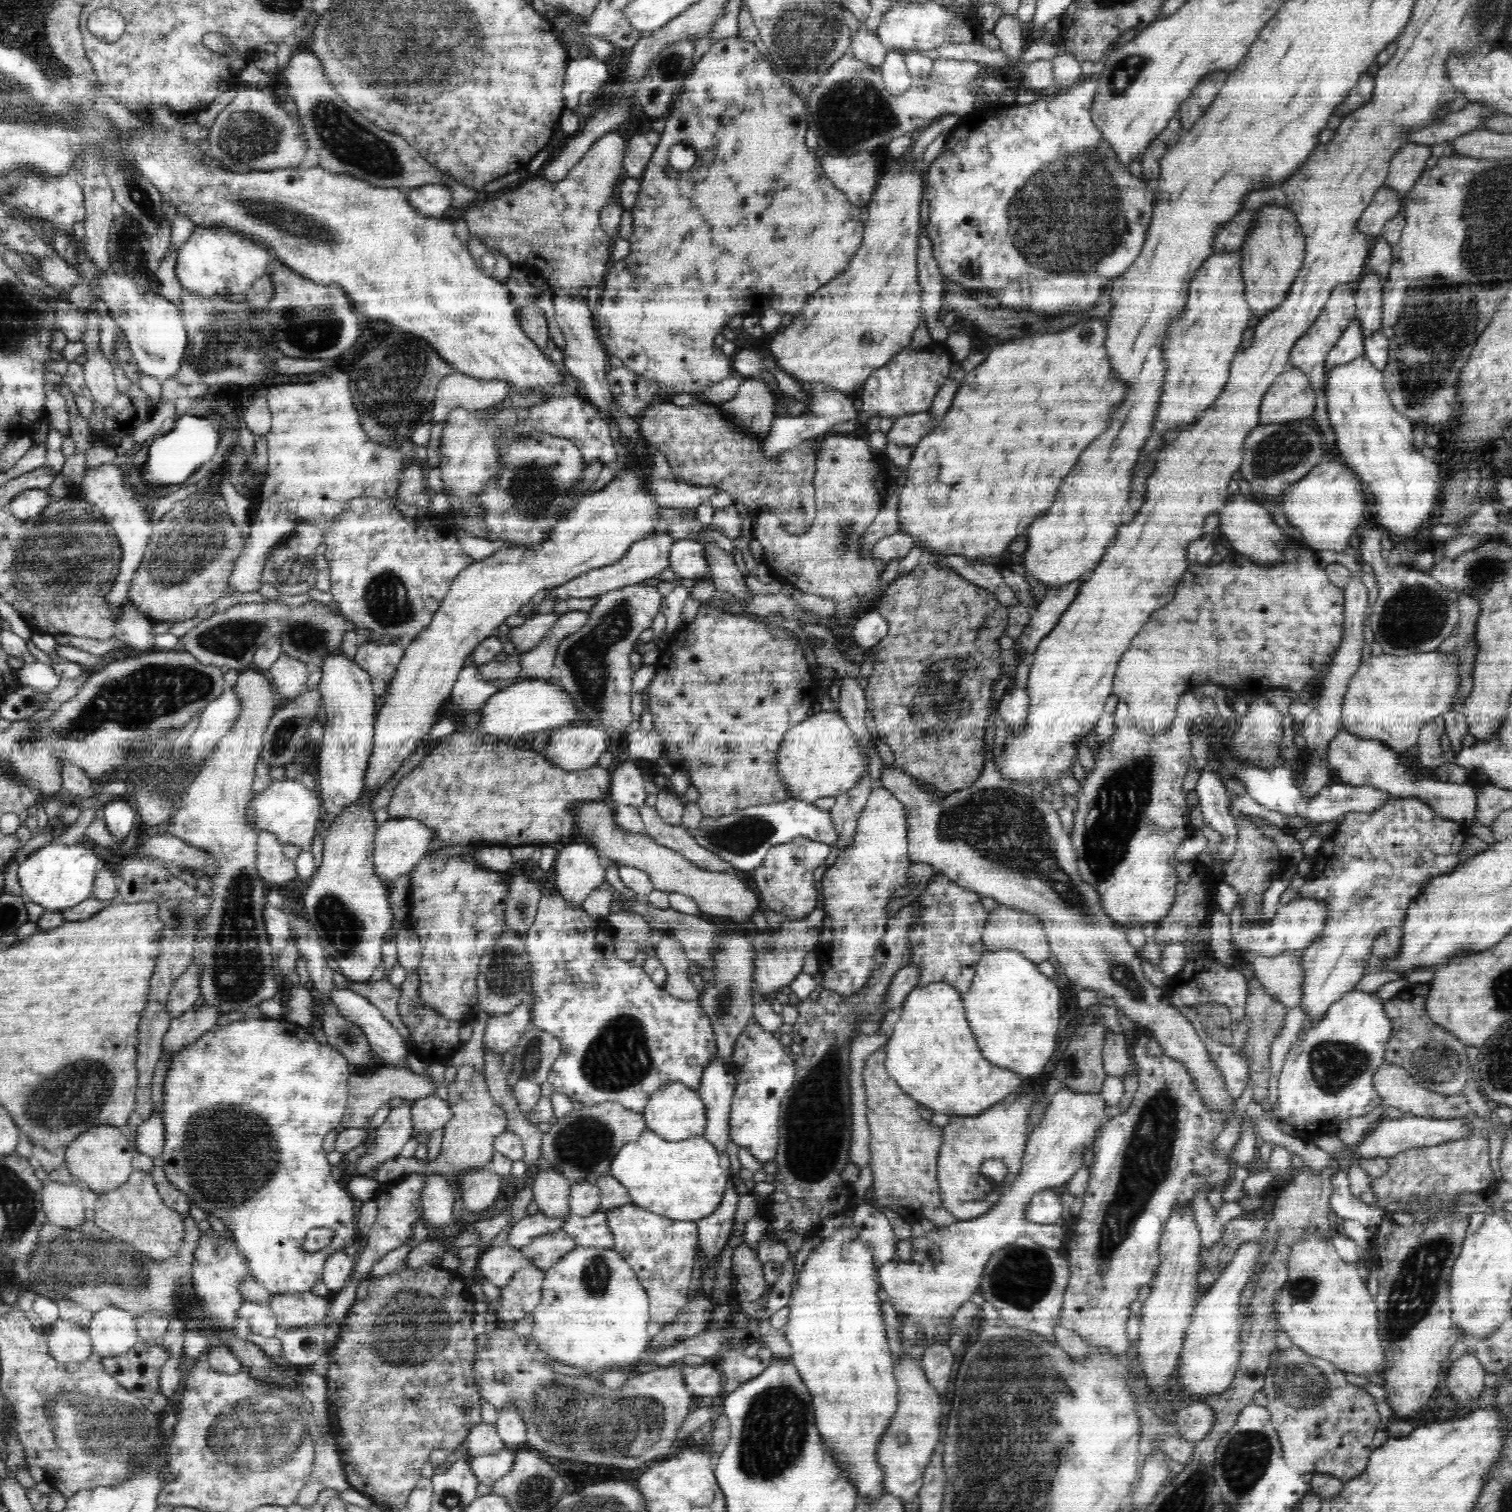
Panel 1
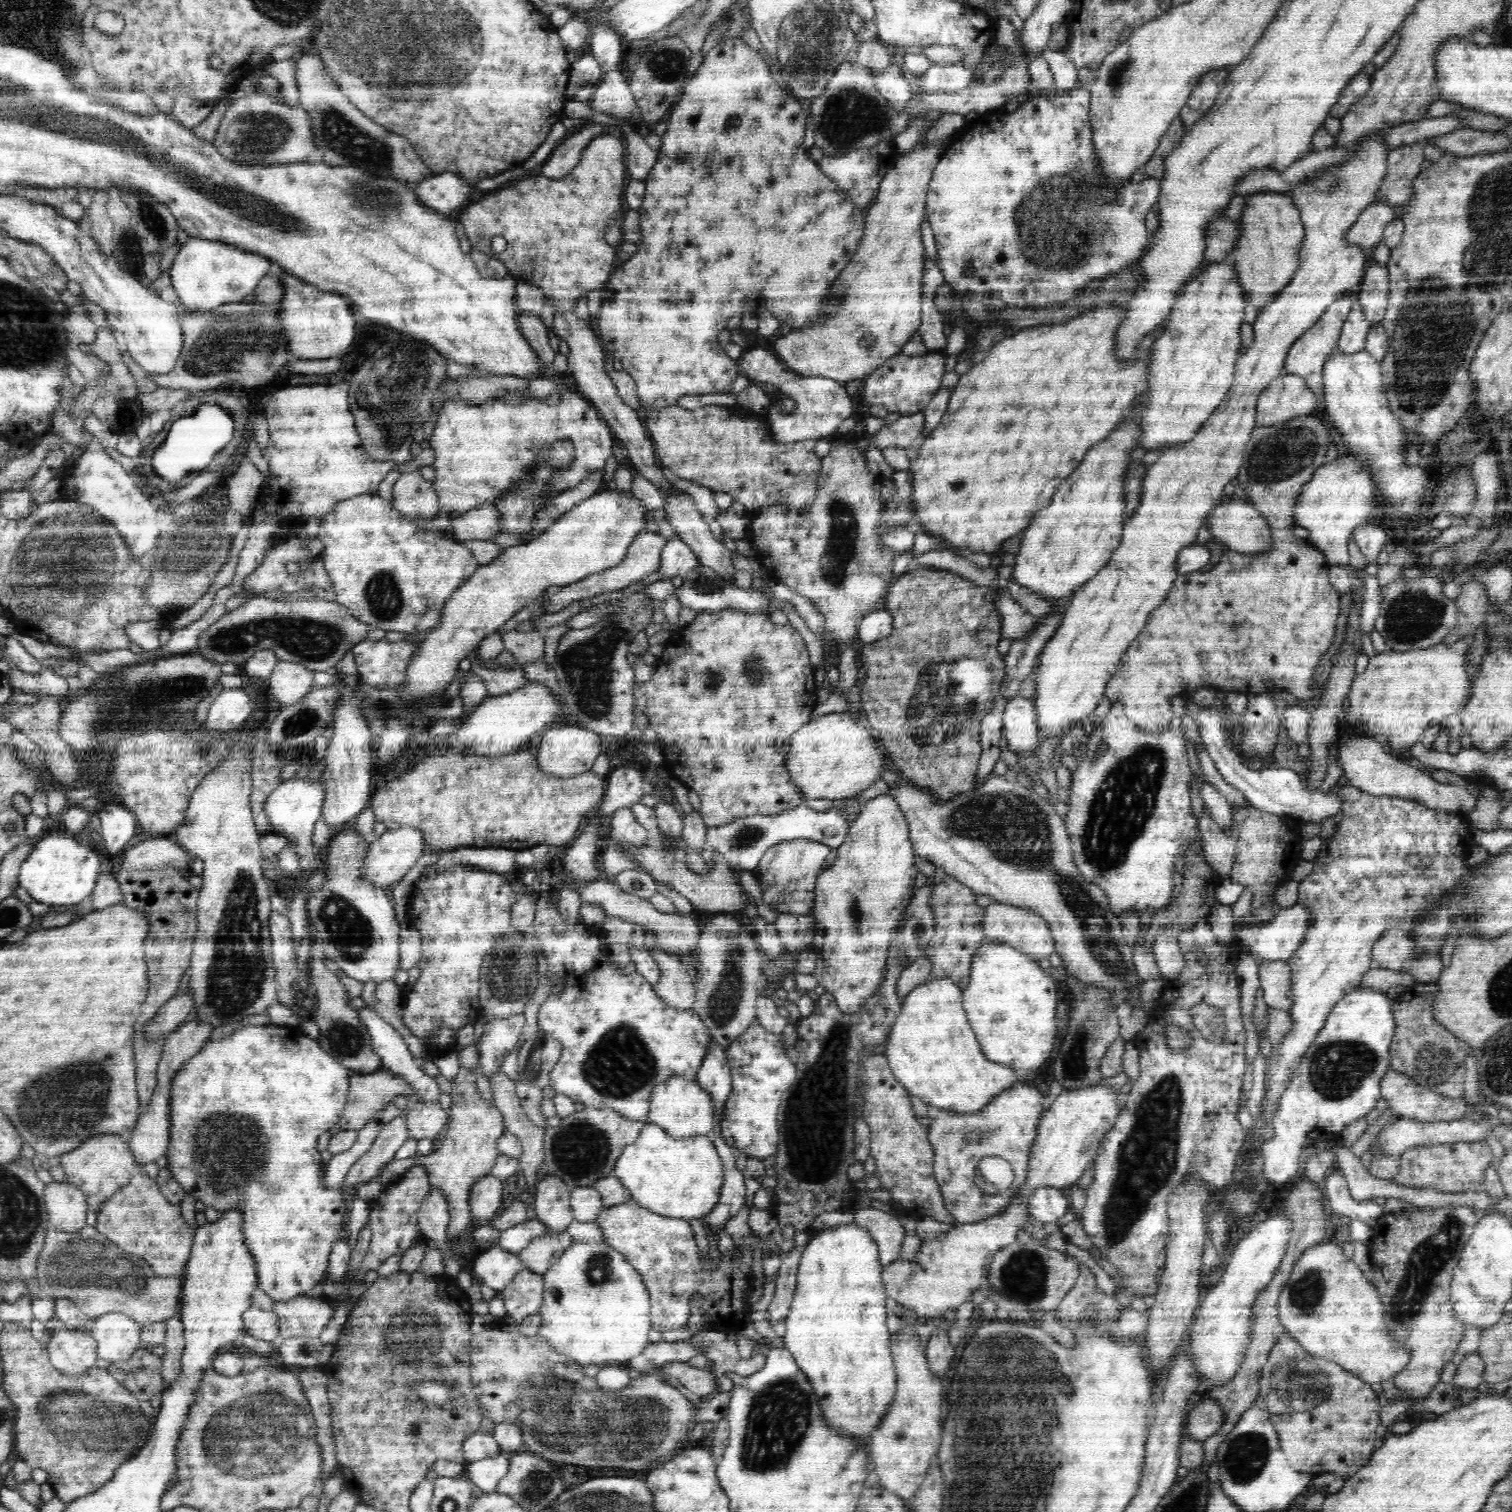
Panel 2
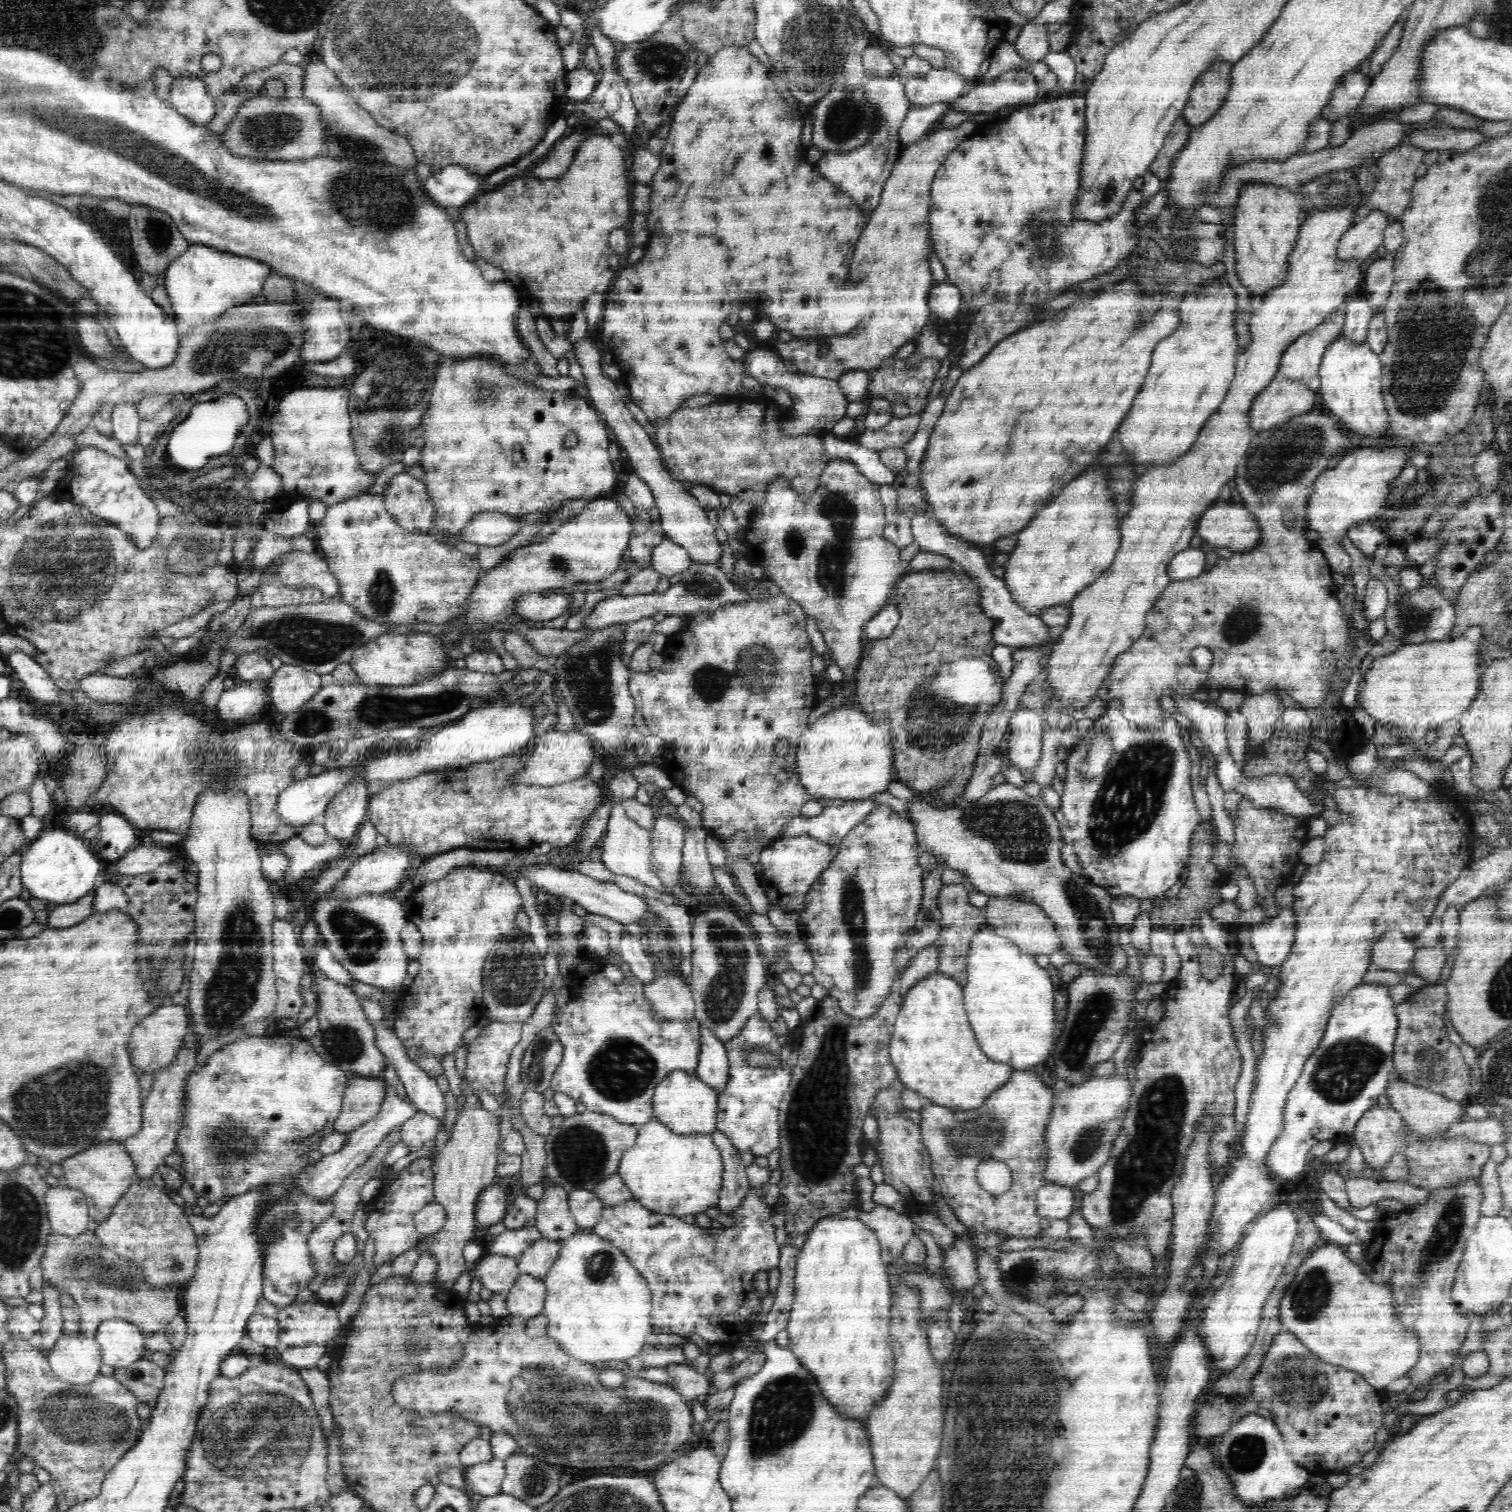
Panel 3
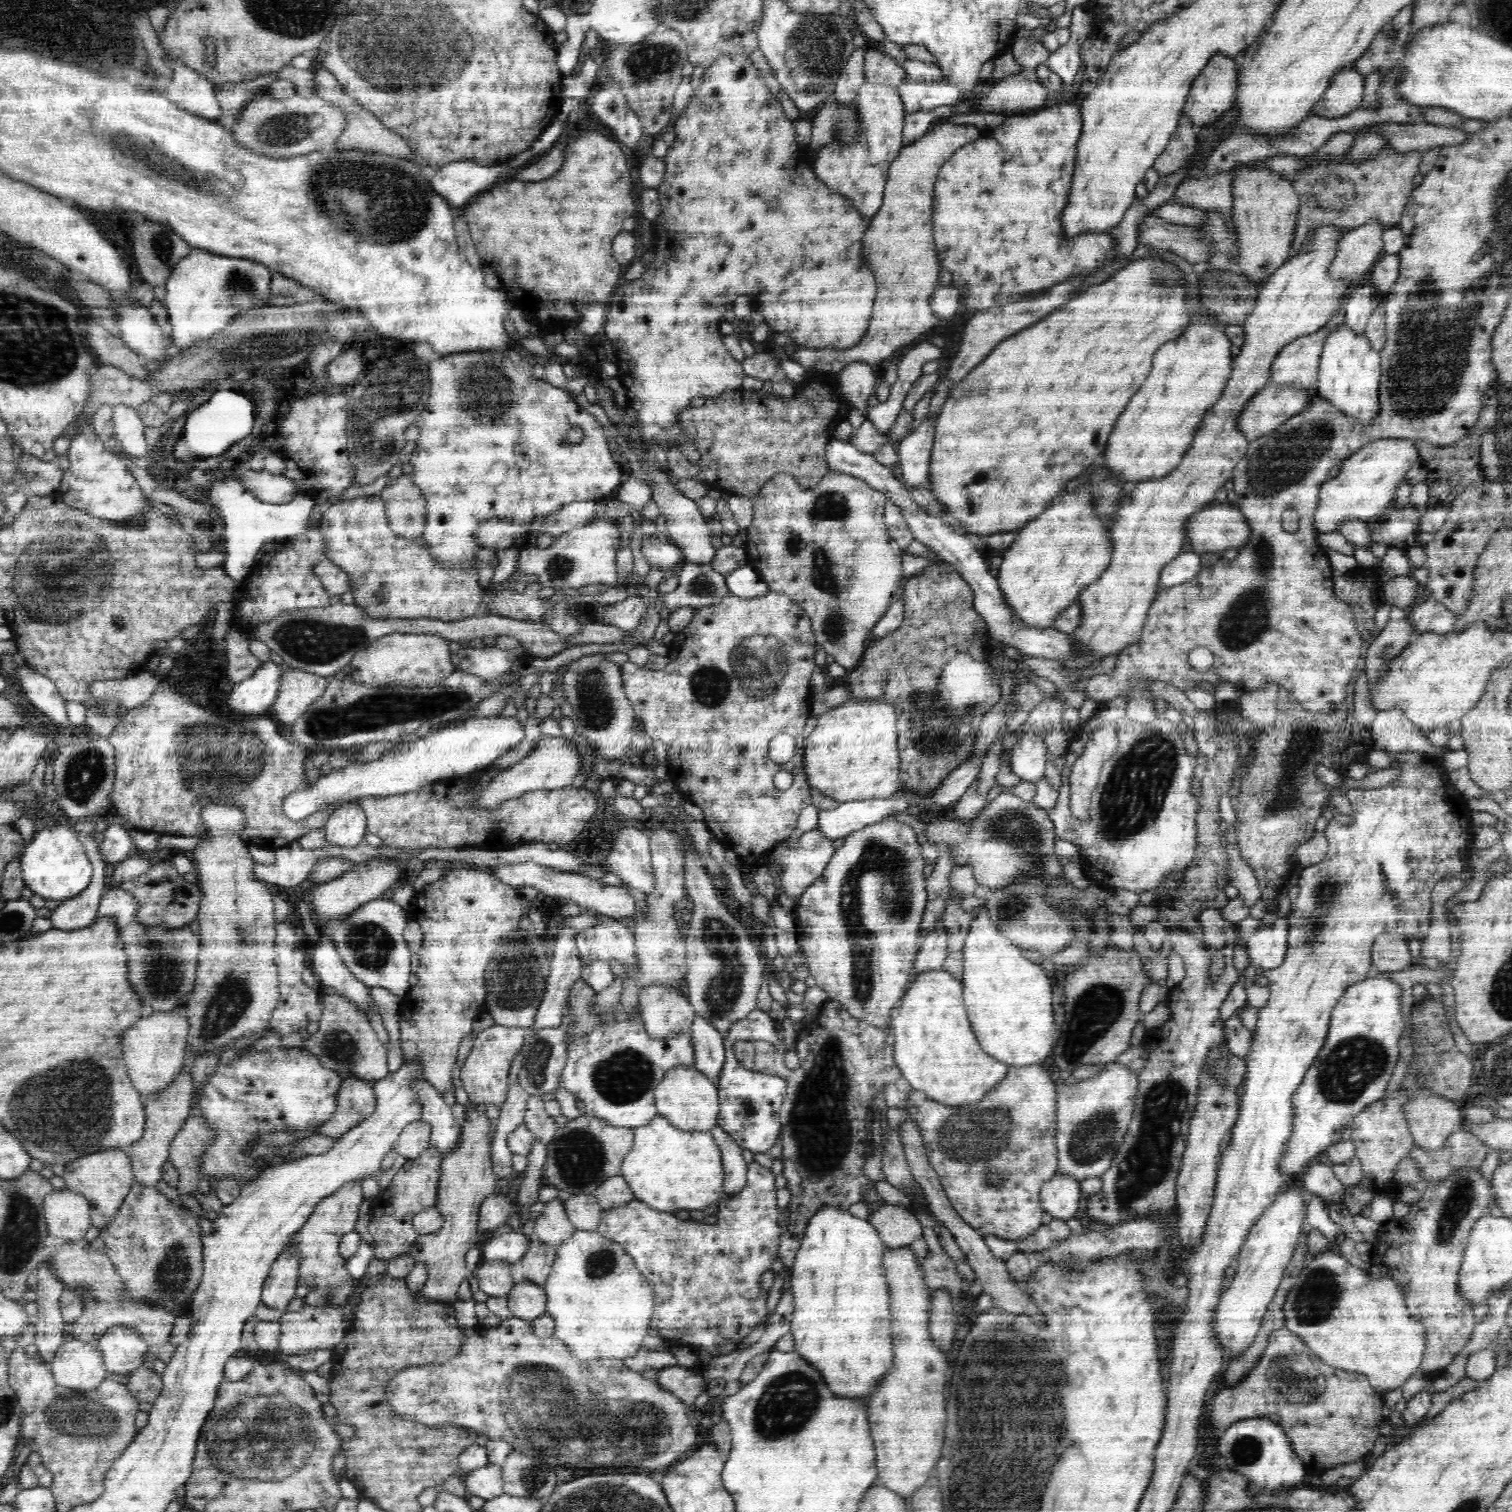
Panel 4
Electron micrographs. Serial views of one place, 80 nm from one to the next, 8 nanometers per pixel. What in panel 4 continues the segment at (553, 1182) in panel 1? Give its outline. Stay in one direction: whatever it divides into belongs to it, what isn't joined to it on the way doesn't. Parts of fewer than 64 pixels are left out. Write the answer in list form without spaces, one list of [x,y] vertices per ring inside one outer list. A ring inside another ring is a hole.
[[[558,1198],[546,1203],[546,1210],[535,1220],[533,1239],[557,1249],[576,1231],[563,1204]]]

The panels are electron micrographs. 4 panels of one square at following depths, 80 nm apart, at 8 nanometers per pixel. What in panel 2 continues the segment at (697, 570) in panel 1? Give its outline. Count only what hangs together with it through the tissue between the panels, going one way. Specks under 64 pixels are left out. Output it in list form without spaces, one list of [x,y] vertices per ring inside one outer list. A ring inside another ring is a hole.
[[[670,539],[661,548],[660,564],[657,571],[663,578],[682,576],[687,578],[694,568],[699,567],[698,557],[680,539]]]

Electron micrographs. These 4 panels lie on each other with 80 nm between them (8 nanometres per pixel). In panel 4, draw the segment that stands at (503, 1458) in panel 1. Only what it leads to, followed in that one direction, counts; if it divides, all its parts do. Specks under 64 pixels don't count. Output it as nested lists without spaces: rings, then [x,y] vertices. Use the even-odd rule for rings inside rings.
[[[501,1465],[480,1466],[463,1477],[468,1495],[478,1496],[486,1501],[505,1493]]]

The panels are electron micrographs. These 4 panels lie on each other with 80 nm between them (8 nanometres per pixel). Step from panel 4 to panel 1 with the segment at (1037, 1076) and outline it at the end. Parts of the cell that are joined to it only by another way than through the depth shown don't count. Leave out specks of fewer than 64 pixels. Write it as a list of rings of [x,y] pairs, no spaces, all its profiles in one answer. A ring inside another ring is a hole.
[[[1020,1096],[1014,1102],[1010,1102],[1009,1106],[1000,1101],[974,1117],[951,1118],[948,1124],[941,1128],[942,1144],[937,1158],[940,1198],[945,1209],[951,1212],[958,1221],[986,1214],[1000,1200],[999,1191],[1001,1188],[996,1188],[997,1192],[986,1193],[984,1198],[974,1198],[972,1195],[976,1184],[976,1172],[980,1170],[985,1160],[998,1159],[1008,1167],[1008,1176],[1002,1186],[1006,1186],[1018,1178],[1029,1140],[1026,1128],[1028,1128],[1029,1111],[1032,1106],[1032,1098]]]

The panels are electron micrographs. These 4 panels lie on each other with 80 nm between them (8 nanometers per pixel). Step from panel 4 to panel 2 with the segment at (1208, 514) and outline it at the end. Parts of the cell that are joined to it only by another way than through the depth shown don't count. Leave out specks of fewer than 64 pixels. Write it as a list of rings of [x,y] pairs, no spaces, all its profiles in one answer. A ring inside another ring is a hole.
[[[1234,496],[1230,502],[1222,502],[1220,506],[1213,508],[1208,516],[1206,526],[1210,531],[1212,541],[1234,553],[1256,554],[1265,553],[1270,550],[1272,544],[1272,533],[1266,524],[1266,519],[1254,505],[1244,498]]]

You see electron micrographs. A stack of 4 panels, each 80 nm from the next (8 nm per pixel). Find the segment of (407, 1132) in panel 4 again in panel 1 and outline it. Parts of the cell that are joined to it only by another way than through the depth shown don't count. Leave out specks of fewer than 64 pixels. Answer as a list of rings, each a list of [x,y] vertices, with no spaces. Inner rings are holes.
[[[434,1094],[416,1099],[411,1106],[411,1115],[415,1132],[430,1134],[438,1128],[444,1129],[453,1114],[448,1101]]]

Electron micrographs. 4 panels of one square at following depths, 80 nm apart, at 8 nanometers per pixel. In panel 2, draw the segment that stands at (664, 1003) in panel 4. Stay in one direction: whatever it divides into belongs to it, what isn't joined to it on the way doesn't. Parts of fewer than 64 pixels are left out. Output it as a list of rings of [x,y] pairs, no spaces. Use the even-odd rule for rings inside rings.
[[[662,948],[652,949],[651,955],[661,970],[654,994],[676,1010],[690,1010],[695,1001],[693,978],[687,972],[686,959],[678,954],[668,954]]]

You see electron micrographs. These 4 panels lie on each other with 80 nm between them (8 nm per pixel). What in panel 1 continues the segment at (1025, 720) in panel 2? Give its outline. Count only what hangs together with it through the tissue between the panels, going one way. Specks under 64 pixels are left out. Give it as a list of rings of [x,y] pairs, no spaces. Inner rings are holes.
[[[1012,684],[1010,690],[1006,690],[1004,698],[998,703],[998,712],[1005,722],[1007,732],[1014,734],[1024,726],[1024,720],[1028,716],[1028,706],[1030,706],[1030,697],[1026,689],[1019,689]]]

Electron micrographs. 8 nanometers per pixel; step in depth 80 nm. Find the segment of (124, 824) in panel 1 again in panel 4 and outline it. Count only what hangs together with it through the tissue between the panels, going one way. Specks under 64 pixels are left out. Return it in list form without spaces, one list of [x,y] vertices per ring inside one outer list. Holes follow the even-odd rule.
[[[111,825],[100,834],[100,853],[108,865],[115,865],[130,858],[134,853],[130,832],[122,827]]]

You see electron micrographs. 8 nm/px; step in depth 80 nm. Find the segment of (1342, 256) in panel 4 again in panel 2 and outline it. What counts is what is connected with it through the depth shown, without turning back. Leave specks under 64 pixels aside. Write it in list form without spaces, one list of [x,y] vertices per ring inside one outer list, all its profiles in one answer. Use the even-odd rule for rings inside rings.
[[[1373,202],[1365,208],[1345,234],[1347,244],[1357,244],[1370,253],[1383,238],[1386,225],[1399,217],[1399,209],[1385,202]]]

